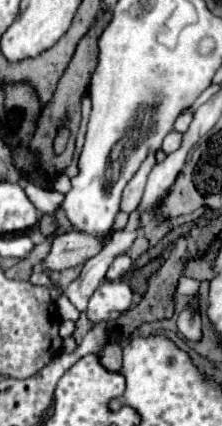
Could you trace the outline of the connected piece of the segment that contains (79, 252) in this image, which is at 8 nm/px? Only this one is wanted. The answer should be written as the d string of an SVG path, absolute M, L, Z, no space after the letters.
M79 231L57 235L51 247L51 253L43 261L43 267L61 271L61 269L81 265L87 259L91 259L95 253L99 253L99 249L103 249L103 245L107 243L107 237L111 237L111 233L103 237L95 237L95 235L79 233Z

